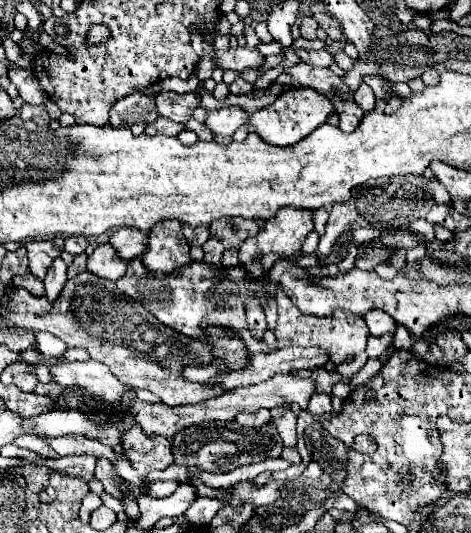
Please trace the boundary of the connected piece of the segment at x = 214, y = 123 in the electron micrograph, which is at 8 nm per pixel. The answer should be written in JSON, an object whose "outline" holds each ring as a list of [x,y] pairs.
{"outline":[[[227,107],[219,111],[207,113],[205,125],[211,129],[213,135],[233,135],[237,127],[243,125],[247,115],[239,107]]]}

